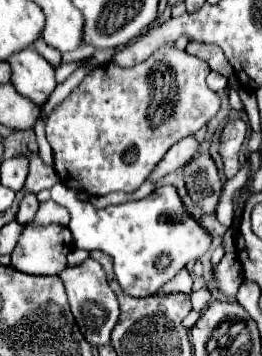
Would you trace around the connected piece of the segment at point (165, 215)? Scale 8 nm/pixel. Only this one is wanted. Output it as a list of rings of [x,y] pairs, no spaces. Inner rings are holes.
[[[59,182],[51,188],[51,200],[69,210],[69,230],[73,234],[75,246],[81,250],[101,250],[109,254],[113,258],[115,276],[121,288],[135,298],[153,296],[177,272],[187,268],[187,264],[197,262],[211,246],[211,234],[185,210],[173,184],[159,186],[151,196],[143,200],[99,210],[89,202],[77,200],[75,190],[69,190]],[[161,254],[169,254],[171,258],[171,266],[163,272],[155,268],[155,260]]]

